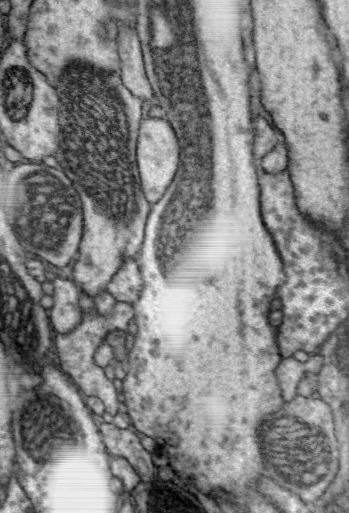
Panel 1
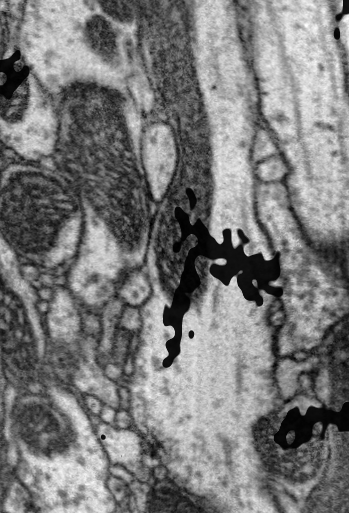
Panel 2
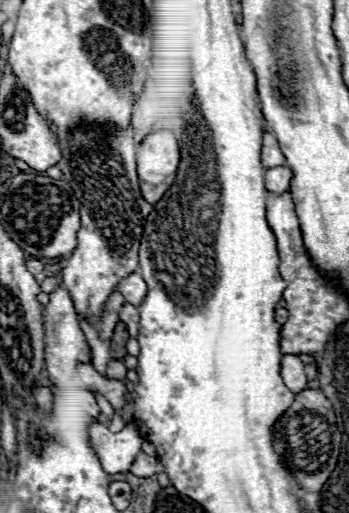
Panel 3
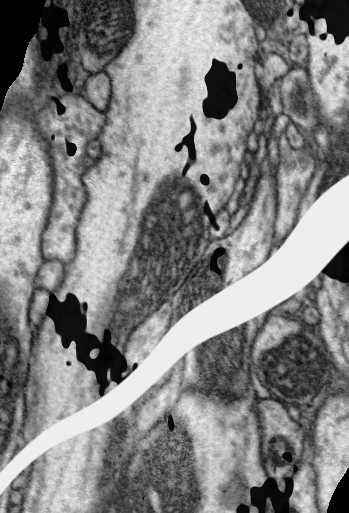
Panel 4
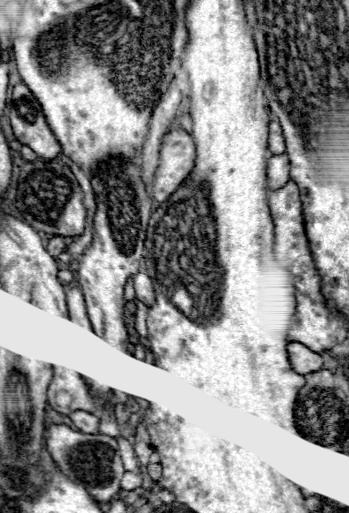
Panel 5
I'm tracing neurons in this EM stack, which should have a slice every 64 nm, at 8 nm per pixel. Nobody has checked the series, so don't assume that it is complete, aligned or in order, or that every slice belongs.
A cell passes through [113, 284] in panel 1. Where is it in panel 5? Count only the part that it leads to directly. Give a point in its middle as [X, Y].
[145, 290]

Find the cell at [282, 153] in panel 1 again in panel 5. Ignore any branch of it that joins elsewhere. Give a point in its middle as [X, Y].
[278, 175]

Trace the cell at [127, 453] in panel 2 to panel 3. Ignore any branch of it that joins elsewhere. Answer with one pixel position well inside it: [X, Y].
[118, 452]

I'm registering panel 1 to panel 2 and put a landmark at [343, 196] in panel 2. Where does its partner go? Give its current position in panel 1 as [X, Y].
[343, 192]

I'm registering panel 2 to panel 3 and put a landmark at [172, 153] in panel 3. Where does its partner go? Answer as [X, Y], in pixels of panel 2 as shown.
[172, 151]

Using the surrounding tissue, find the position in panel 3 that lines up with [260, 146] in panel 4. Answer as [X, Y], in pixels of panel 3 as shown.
[124, 379]

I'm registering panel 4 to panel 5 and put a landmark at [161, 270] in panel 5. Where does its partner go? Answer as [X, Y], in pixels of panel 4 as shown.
[194, 234]

